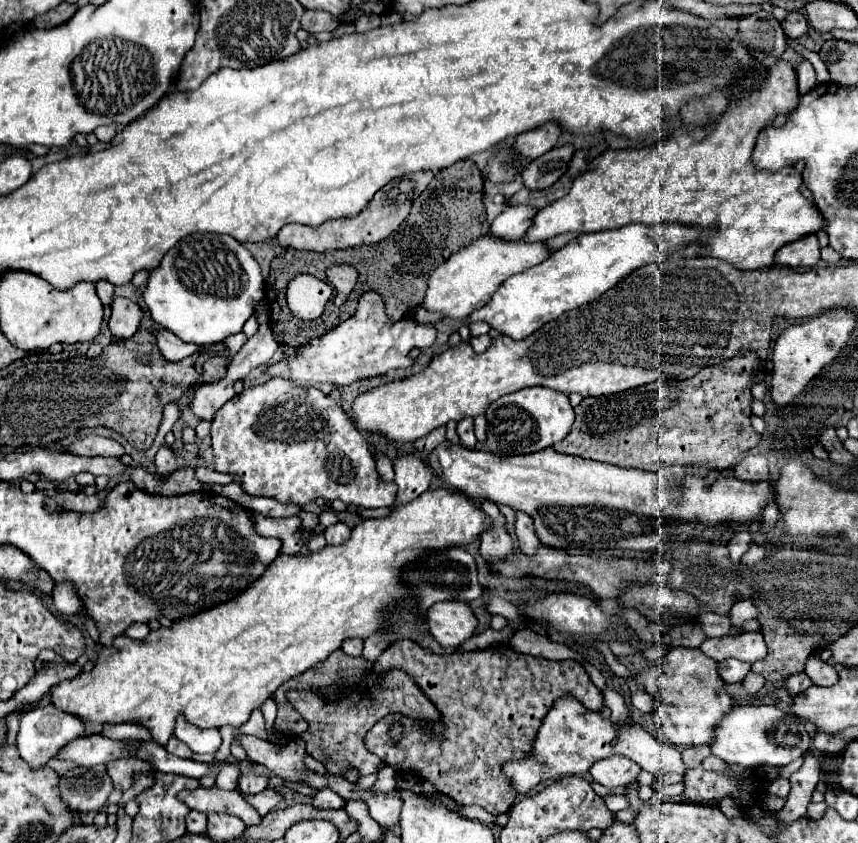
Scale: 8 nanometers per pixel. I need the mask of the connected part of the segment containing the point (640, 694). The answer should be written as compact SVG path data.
M640 689L640 691L636 691L636 693L632 695L632 699L634 699L634 707L638 707L638 709L644 711L644 713L652 713L654 701L652 701L652 695L650 695L650 693L646 693L644 689Z

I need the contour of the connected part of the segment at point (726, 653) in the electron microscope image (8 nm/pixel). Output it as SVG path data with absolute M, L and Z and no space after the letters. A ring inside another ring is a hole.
M760 631L742 633L738 637L726 635L720 638L708 638L700 645L700 649L717 663L724 661L726 657L754 663L758 659L764 659L768 653L766 643L764 643L764 635Z

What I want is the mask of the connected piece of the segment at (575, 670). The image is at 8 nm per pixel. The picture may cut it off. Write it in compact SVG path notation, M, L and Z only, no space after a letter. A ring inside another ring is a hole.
M402 639L394 645L390 645L372 667L372 673L380 679L392 669L406 671L414 683L420 687L420 691L440 709L440 721L426 721L426 719L410 719L402 713L390 713L384 719L380 719L364 737L364 743L370 753L378 755L384 765L390 765L400 775L414 775L422 781L432 783L440 793L448 795L460 805L480 805L488 813L498 815L506 813L512 807L514 791L508 779L500 773L500 767L504 761L520 757L526 753L534 741L534 735L544 719L544 715L552 709L552 705L564 697L572 695L578 699L586 709L600 711L604 707L604 695L602 691L590 681L586 669L572 659L566 661L550 661L544 657L534 655L522 655L516 653L510 645L496 645L482 651L468 651L468 653L454 653L454 655L434 655L428 649L418 647L418 643ZM392 721L402 721L404 735L400 743L392 743L388 737L388 729Z

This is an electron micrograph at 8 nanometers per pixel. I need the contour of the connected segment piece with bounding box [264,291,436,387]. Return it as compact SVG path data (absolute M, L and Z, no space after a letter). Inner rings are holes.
M374 291L364 293L358 299L356 313L334 327L332 331L314 337L312 341L298 345L294 355L284 355L282 361L272 363L264 373L268 377L290 379L300 385L330 383L330 385L350 385L352 381L388 373L392 369L406 369L412 365L408 351L412 347L430 347L436 339L436 329L432 325L420 325L412 319L402 319L392 323L386 317L382 297Z

